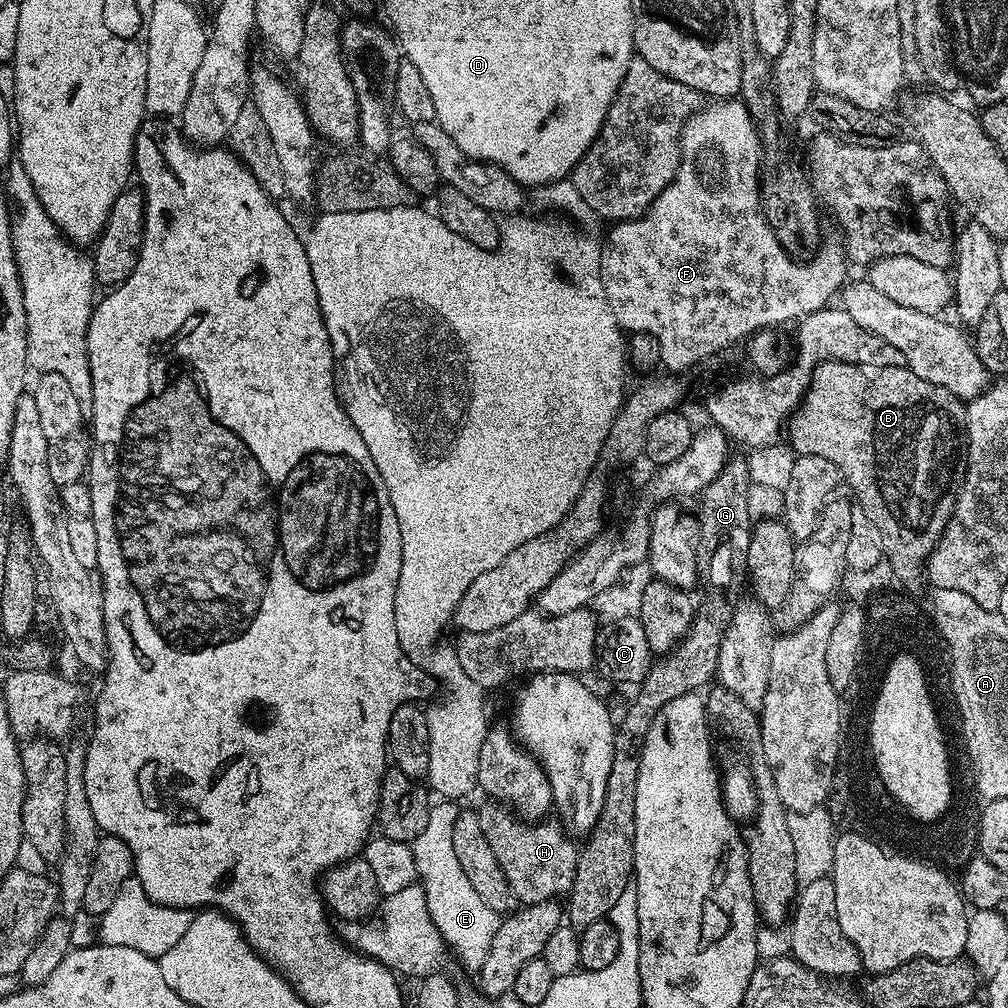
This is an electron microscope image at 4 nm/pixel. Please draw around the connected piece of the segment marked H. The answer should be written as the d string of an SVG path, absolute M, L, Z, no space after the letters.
M484 802L482 806L479 805L478 811L480 813L480 825L482 826L482 834L486 838L486 842L490 842L490 850L494 850L494 858L498 858L498 866L502 866L502 874L506 874L506 882L510 882L510 890L516 895L517 901L521 905L525 904L541 904L547 900L555 901L556 896L561 898L567 897L572 890L572 883L574 882L574 874L576 873L576 857L578 855L578 844L575 839L559 823L548 824L549 822L529 822L520 819L511 808L505 806L500 802Z

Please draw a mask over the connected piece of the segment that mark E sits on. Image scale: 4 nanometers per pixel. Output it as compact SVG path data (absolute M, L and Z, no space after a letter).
M441 799L428 809L426 827L422 834L411 842L418 882L424 887L426 906L430 910L430 918L434 926L444 936L445 941L460 955L466 967L479 970L486 954L490 950L490 942L494 942L494 934L498 934L501 913L490 910L474 886L466 879L466 870L462 870L458 862L458 854L454 854L454 822L459 818L462 808L459 803Z

